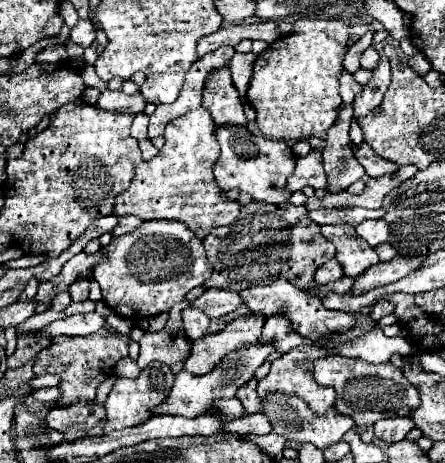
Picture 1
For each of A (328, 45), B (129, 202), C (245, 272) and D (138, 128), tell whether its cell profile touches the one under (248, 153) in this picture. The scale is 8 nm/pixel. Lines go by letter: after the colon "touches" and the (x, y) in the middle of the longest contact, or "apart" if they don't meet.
A: touches (271, 138)
B: touches (216, 158)
C: touches (270, 202)
D: apart

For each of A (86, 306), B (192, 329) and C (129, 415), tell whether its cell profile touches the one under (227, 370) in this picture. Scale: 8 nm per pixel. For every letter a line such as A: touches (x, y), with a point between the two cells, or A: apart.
A: apart
B: apart
C: touches (167, 395)

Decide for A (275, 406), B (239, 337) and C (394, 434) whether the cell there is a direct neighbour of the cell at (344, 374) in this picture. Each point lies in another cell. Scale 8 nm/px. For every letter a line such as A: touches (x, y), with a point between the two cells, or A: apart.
A: touches (346, 415)
B: apart
C: touches (391, 417)

